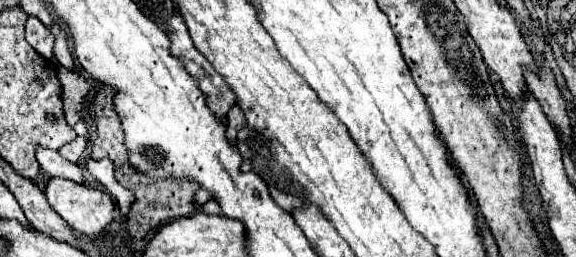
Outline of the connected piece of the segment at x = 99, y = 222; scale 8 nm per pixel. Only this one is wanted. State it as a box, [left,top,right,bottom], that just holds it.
[45,177,115,237]

